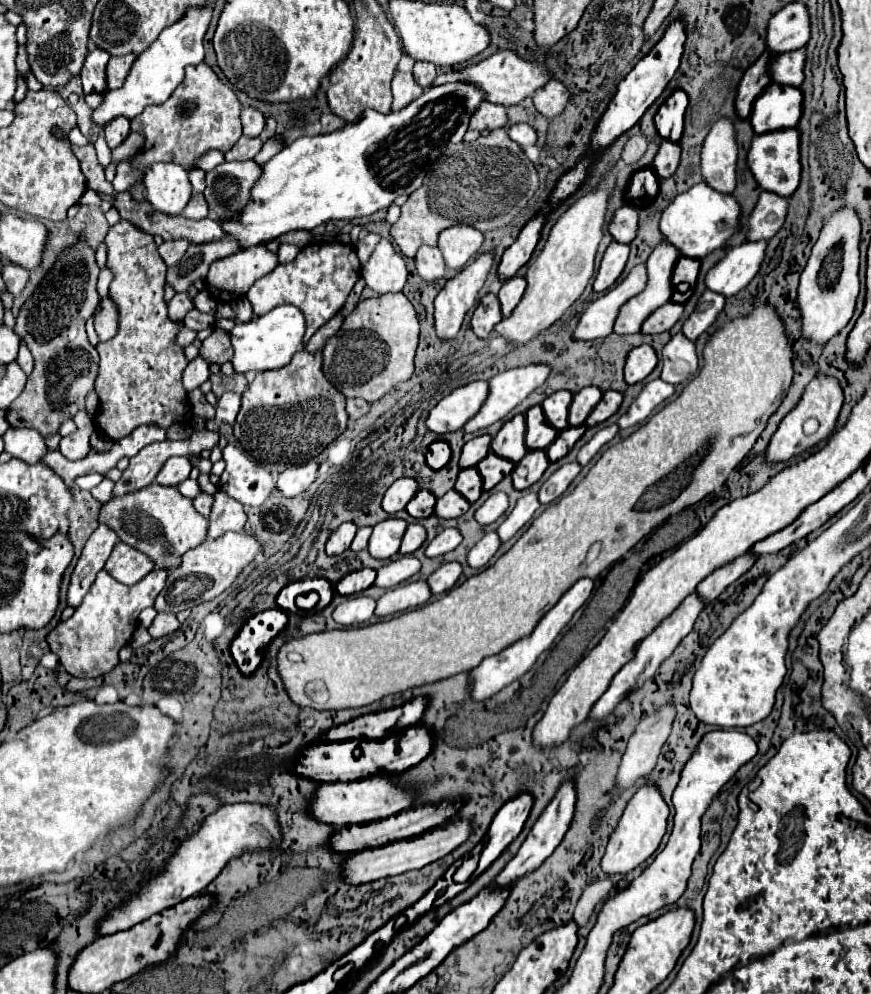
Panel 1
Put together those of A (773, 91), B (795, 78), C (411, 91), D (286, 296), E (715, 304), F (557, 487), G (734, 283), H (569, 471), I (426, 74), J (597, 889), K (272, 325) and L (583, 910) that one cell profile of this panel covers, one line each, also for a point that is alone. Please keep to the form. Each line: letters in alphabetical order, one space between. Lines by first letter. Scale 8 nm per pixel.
A
B
C
D
E
F H
G
I
J L
K

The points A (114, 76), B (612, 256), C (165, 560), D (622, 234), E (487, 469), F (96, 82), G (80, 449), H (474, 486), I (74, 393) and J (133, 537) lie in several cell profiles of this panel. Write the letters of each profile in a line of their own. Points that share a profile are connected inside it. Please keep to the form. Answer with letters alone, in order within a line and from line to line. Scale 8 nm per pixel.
A
B
C J
D
E
F
G
H
I

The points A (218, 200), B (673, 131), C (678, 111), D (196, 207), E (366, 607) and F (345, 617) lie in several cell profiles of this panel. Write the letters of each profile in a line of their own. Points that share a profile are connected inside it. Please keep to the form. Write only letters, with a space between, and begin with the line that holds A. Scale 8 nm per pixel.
A
B C
D
E F

